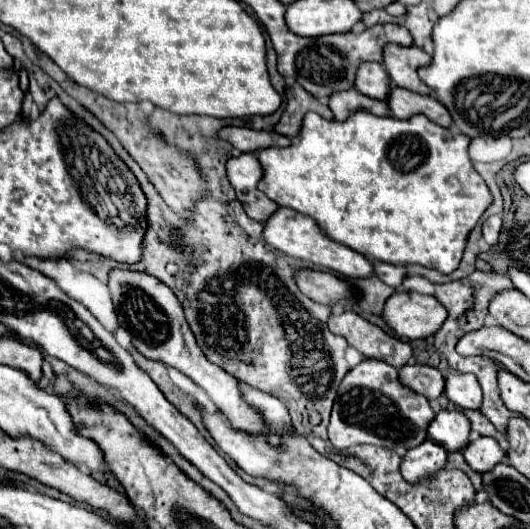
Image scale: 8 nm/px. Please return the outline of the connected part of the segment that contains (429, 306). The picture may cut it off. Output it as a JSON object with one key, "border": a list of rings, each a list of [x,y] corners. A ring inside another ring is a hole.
{"border":[[[395,292],[383,306],[385,324],[401,338],[417,340],[437,332],[441,320],[445,320],[443,304],[417,292]]]}

